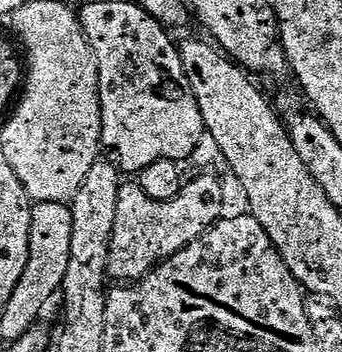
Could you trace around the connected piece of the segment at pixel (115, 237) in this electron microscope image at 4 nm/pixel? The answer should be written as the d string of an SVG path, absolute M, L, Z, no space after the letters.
M205 171L194 181L186 180L178 197L169 202L151 199L137 183L122 184L109 248L108 276L112 280L114 277L114 282L141 280L171 255L183 251L187 243L195 243L195 239L199 239L199 235L206 233L216 221L222 220L221 204L225 201L225 193L221 190L220 179L212 175L212 172Z

